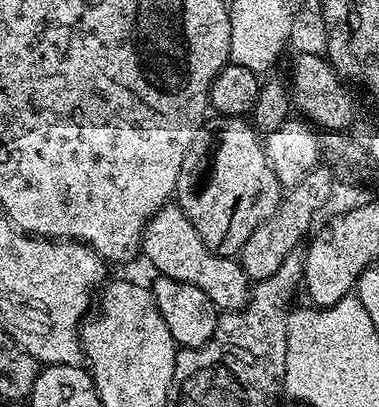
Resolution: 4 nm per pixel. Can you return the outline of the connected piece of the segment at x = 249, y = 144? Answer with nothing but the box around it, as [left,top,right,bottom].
[176,115,284,257]

